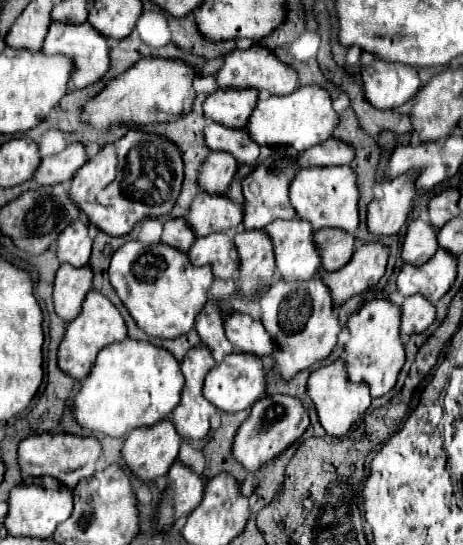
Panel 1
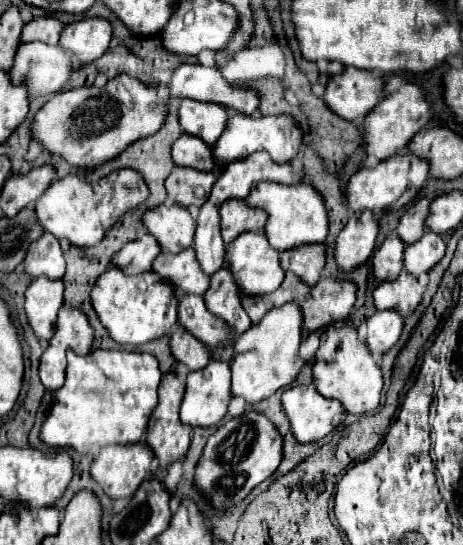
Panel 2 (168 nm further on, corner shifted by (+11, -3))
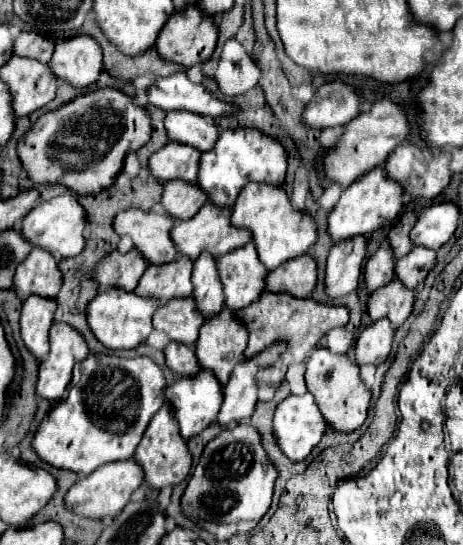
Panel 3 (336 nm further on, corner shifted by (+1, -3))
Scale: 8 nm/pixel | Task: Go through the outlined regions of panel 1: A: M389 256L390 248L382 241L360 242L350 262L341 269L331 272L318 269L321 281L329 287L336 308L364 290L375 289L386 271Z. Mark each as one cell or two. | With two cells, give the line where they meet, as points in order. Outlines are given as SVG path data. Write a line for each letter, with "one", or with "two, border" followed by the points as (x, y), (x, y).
A: one

